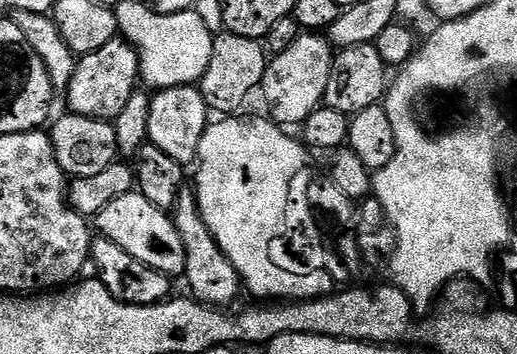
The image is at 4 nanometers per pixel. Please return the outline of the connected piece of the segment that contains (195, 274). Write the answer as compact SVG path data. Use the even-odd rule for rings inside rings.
M184 186L177 194L175 207L169 212L171 220L175 224L177 234L181 234L181 246L185 246L185 270L183 276L187 284L191 287L190 295L201 304L212 306L227 306L238 298L241 293L241 281L239 271L229 262L229 258L217 246L217 238L205 226L205 218L199 209L199 199L196 198L194 191L190 187Z

